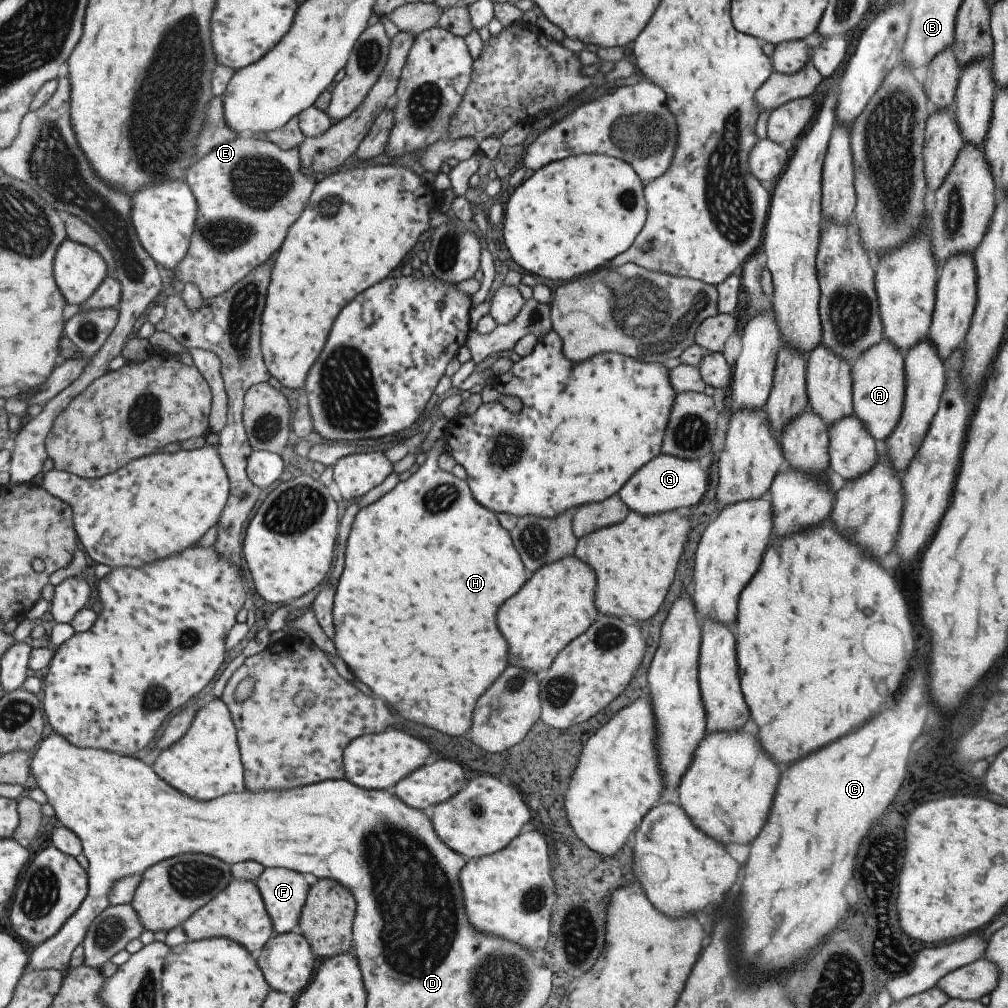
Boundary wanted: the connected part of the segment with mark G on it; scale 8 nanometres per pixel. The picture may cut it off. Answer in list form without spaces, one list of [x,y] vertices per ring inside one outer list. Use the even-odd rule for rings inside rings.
[[[660,452],[655,458],[640,466],[617,493],[630,511],[649,516],[699,503],[706,486],[707,474],[699,467],[697,459],[683,460]]]

